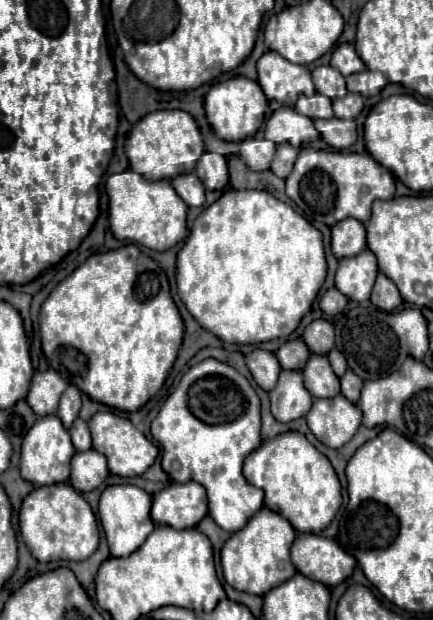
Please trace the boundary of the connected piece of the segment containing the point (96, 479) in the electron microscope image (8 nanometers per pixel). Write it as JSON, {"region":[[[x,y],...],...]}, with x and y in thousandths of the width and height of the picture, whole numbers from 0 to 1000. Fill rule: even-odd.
{"region":[[[208,724],[203,731],[176,731],[166,737],[162,760],[166,760],[162,782],[176,792],[185,792],[185,795],[217,792],[249,769],[245,737],[236,731],[222,731],[217,724]]]}

